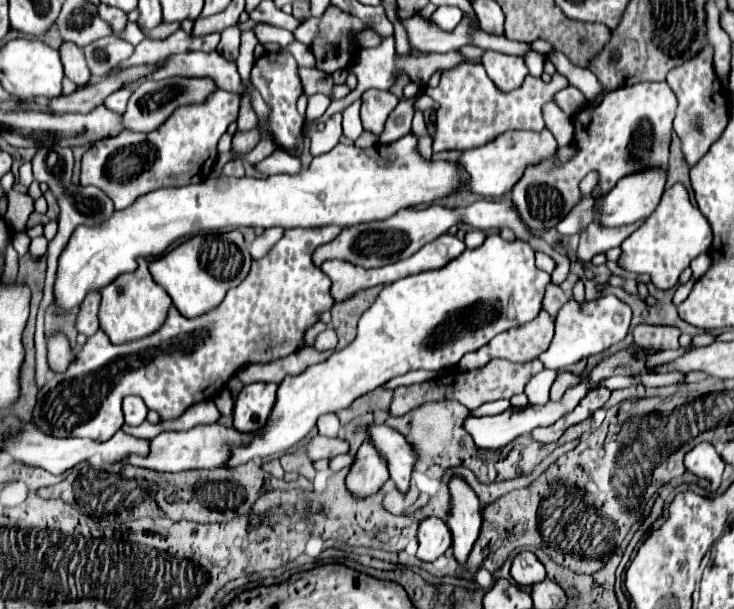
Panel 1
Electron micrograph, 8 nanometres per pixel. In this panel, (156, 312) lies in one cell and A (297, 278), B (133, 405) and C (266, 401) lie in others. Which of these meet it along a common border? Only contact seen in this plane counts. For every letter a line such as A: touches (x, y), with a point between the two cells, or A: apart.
A: touches (136, 338)
B: apart
C: apart

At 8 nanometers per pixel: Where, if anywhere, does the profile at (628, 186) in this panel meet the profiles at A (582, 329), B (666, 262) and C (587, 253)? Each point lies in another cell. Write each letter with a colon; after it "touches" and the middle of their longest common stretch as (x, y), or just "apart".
A: apart
B: touches (655, 207)
C: touches (616, 226)

